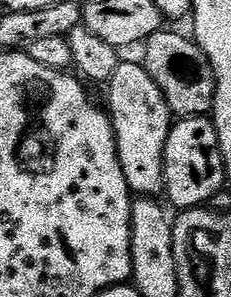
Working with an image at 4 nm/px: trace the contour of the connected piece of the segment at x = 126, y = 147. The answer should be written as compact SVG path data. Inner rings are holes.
M119 63L116 74L112 74L110 79L108 91L108 111L110 120L114 123L118 157L130 191L138 198L157 197L166 187L164 150L168 146L168 134L172 123L168 102L160 86L156 86L152 74L148 74L148 70L141 63Z

